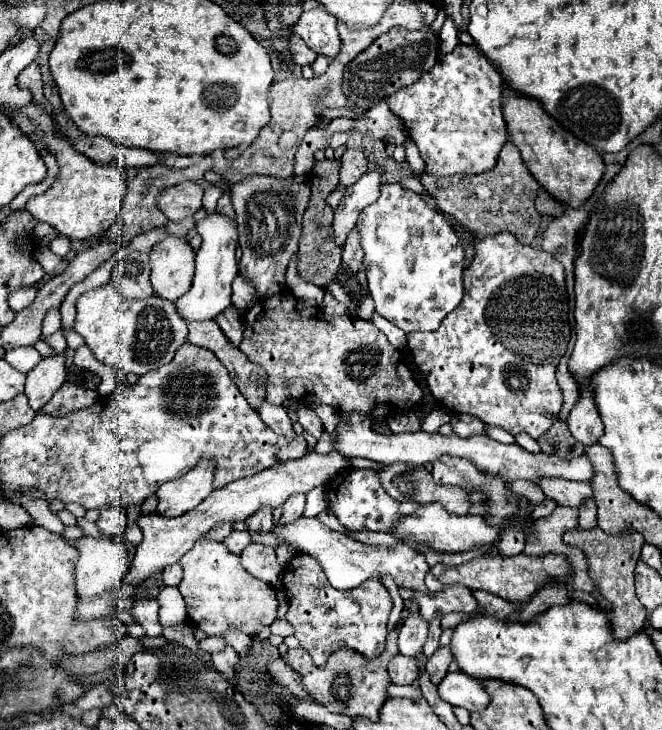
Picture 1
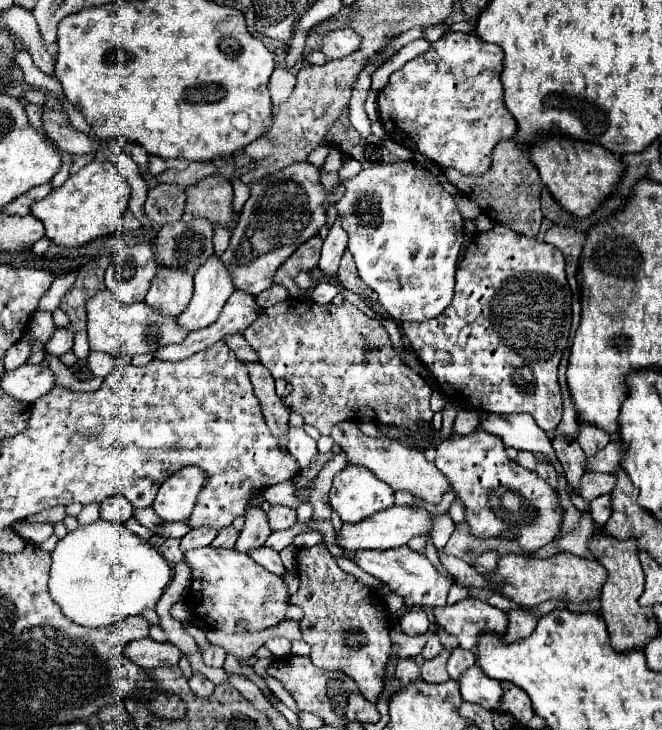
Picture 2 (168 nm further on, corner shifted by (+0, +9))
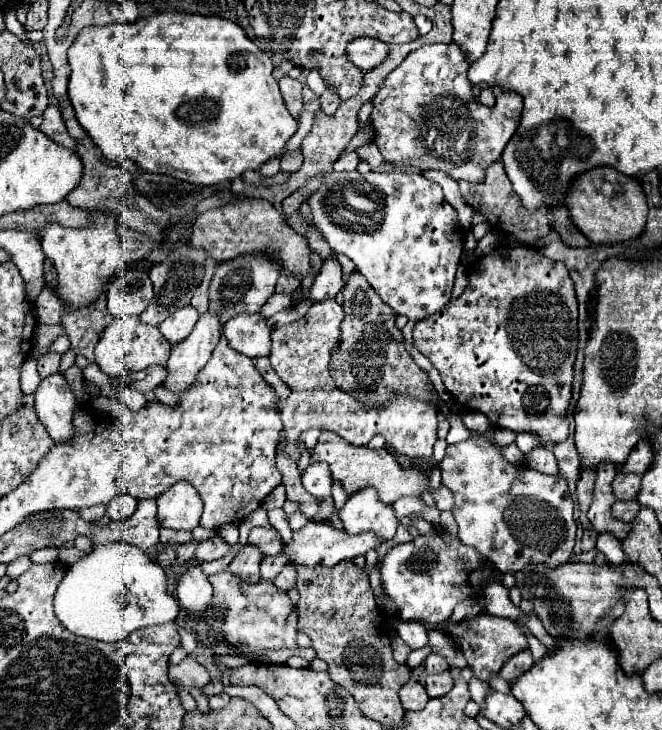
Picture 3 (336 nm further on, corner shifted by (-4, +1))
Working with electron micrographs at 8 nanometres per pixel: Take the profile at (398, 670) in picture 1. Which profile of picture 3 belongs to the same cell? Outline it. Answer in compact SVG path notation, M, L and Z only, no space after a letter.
M407 682L401 690L399 690L399 698L401 698L401 704L403 708L409 712L409 710L423 710L423 706L427 704L429 696L423 688L423 684L419 682Z

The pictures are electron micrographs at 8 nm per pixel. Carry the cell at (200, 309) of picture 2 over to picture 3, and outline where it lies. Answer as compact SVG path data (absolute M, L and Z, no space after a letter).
M211 312L203 314L189 338L179 342L179 346L171 350L171 356L165 364L167 378L161 382L161 386L171 392L187 390L195 382L199 370L203 370L203 366L211 358L211 350L219 342L219 336L219 318Z

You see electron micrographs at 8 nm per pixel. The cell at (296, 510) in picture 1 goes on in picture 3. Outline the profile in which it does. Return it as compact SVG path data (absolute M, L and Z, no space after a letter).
M253 528L247 544L257 546L263 552L263 556L275 556L283 548L283 542L275 528Z

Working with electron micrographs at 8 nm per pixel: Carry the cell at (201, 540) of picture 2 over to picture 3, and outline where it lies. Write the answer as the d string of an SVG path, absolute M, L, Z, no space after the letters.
M187 542L187 544L181 544L181 546L177 546L175 548L175 552L177 552L177 564L185 564L185 562L189 562L189 560L193 560L193 556L195 556L195 542Z

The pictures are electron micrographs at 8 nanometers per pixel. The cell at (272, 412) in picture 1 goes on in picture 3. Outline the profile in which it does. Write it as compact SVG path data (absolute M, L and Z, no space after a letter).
M311 464L307 468L307 472L303 474L303 486L305 490L315 496L317 500L327 500L331 498L331 474L329 474L329 468L325 464Z

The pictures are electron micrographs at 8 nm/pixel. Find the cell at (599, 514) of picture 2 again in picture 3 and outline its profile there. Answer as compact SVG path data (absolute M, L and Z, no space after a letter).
M619 500L613 504L613 514L625 522L633 522L637 512L639 512L639 504L635 500Z

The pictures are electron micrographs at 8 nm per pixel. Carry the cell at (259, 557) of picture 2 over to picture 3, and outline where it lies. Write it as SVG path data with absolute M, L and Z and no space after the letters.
M285 566L287 570L283 570L277 578L275 578L275 586L279 588L279 590L283 590L283 592L289 592L293 586L295 586L295 578L297 578L297 572L291 568L291 566Z

